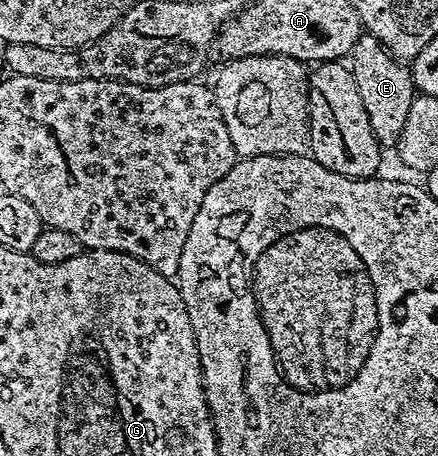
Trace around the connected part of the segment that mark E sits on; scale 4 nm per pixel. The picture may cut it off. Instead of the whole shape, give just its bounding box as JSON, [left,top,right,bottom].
[349,33,417,147]

